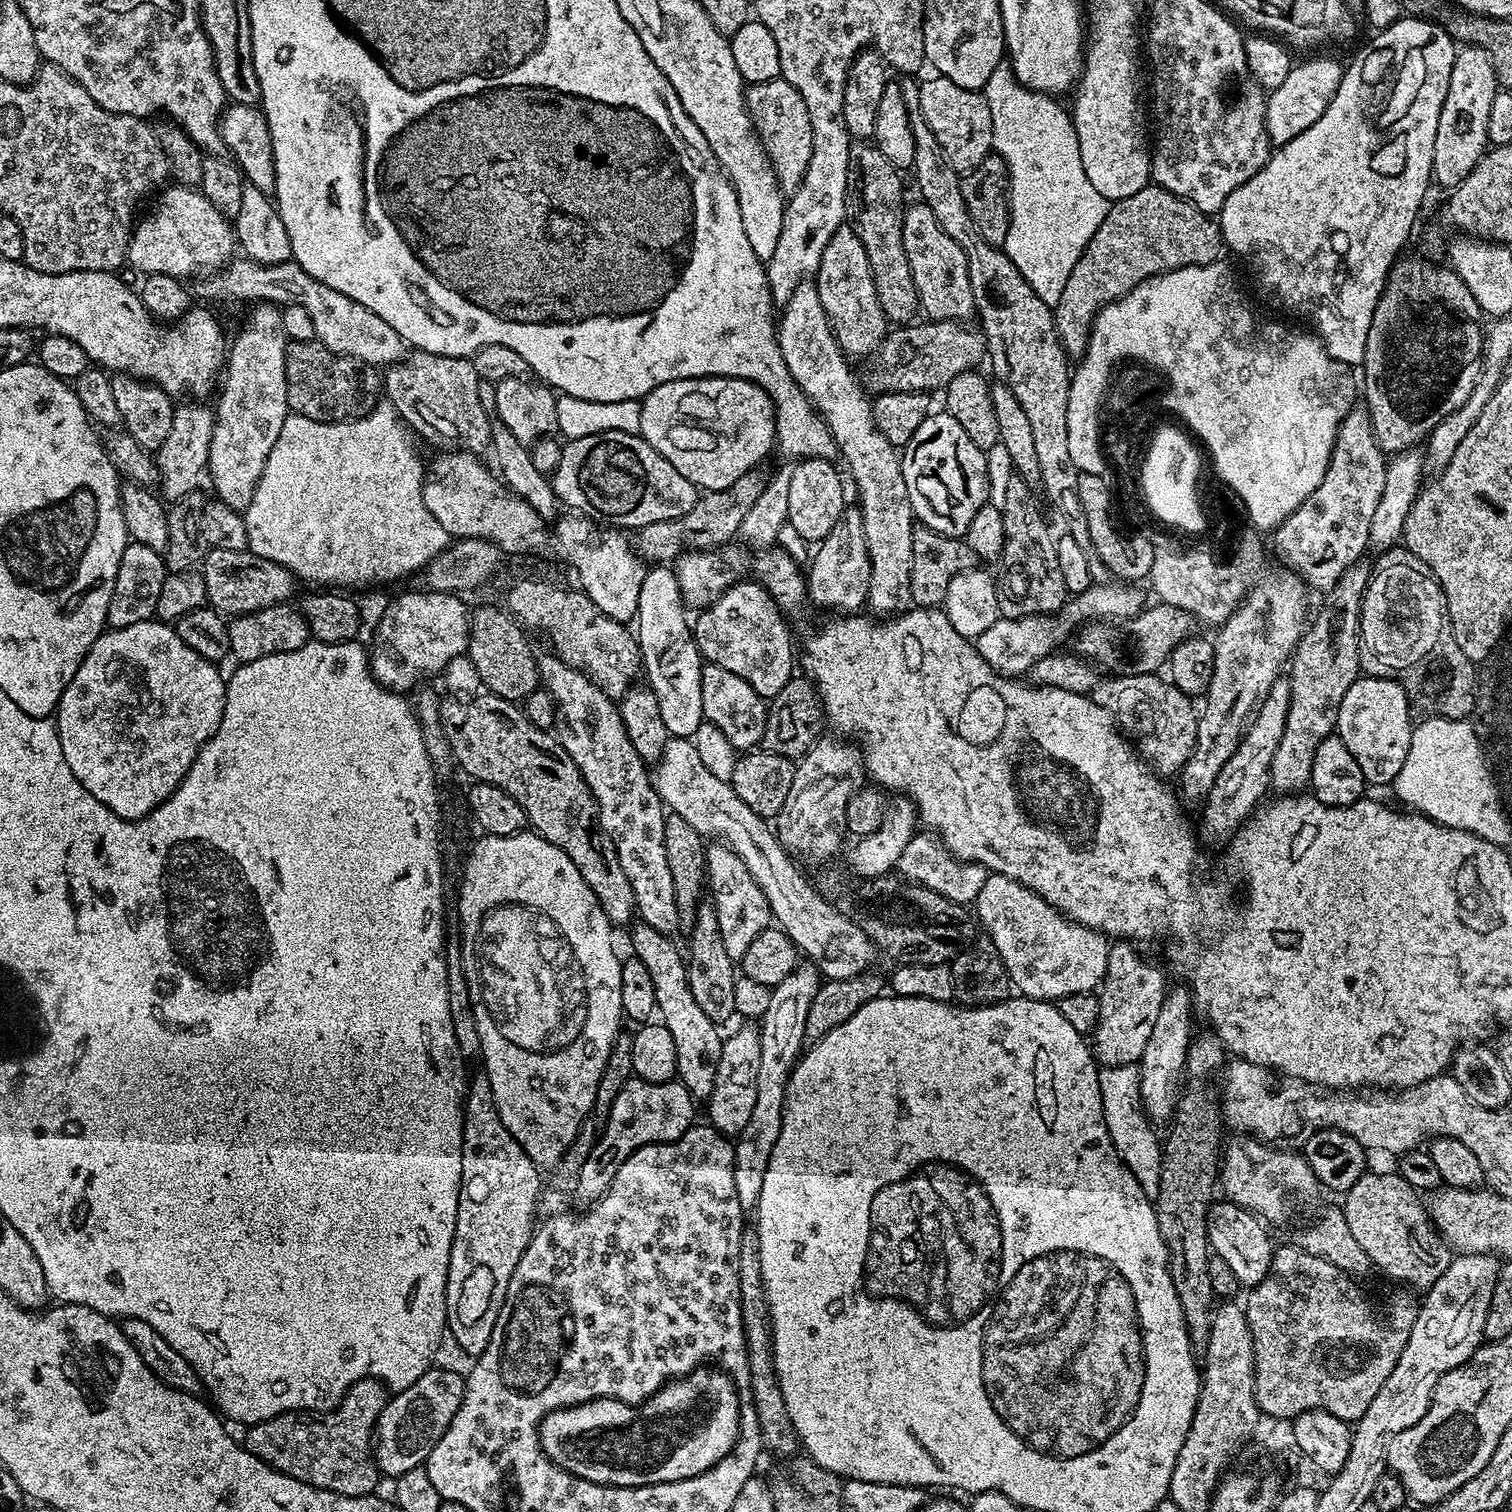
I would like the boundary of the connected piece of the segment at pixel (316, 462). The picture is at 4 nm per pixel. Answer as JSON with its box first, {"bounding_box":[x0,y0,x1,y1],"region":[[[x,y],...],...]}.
{"bounding_box":[242,402,450,582],"region":[[[387,402],[377,403],[376,407],[365,416],[360,416],[357,420],[343,420],[342,422],[318,422],[311,420],[305,416],[289,414],[286,422],[282,422],[282,434],[278,434],[278,442],[274,442],[274,450],[270,450],[270,458],[266,458],[266,466],[262,470],[262,478],[258,478],[258,486],[254,490],[254,498],[250,502],[250,506],[244,509],[242,515],[246,522],[246,538],[248,539],[248,551],[254,553],[258,558],[266,558],[270,562],[276,562],[278,566],[282,566],[286,570],[293,572],[296,568],[388,568],[388,576],[394,577],[396,582],[403,581],[404,576],[419,573],[427,564],[434,559],[437,554],[447,548],[450,543],[450,537],[446,530],[442,530],[442,526],[438,526],[438,518],[434,518],[434,514],[430,514],[430,510],[426,510],[426,502],[424,501],[424,474],[426,471],[425,461],[420,461],[420,456],[416,453],[416,448],[412,445],[413,437],[410,435],[409,429],[406,427],[396,409]]]}

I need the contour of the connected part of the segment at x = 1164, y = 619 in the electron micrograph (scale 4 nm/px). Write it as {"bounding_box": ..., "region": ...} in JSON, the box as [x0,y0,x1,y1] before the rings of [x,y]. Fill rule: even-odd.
{"bounding_box":[1075,603,1198,676],"region":[[[1154,603],[1130,620],[1115,626],[1088,626],[1077,631],[1075,651],[1095,665],[1109,668],[1109,673],[1117,676],[1150,676],[1159,673],[1167,665],[1169,656],[1184,640],[1197,635],[1198,619],[1177,606]],[[1100,627],[1100,628],[1092,628]]]}

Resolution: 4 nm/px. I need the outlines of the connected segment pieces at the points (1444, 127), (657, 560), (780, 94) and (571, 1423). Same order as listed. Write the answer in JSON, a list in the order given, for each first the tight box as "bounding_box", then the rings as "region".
[{"bounding_box":[1432,47,1497,190],"region":[[[1461,47],[1454,58],[1454,70],[1450,70],[1450,86],[1446,90],[1446,102],[1442,102],[1438,134],[1434,134],[1432,174],[1435,183],[1440,183],[1447,190],[1455,189],[1489,151],[1487,127],[1497,91],[1496,71],[1486,52],[1481,48]]]},{"bounding_box":[634,466,770,564],"region":[[[757,466],[742,474],[734,484],[720,491],[705,491],[689,514],[670,522],[651,523],[637,529],[634,547],[645,560],[654,564],[668,564],[679,559],[685,550],[699,551],[720,548],[724,542],[739,533],[741,522],[746,518],[770,479],[769,473]]]},{"bounding_box":[744,78,814,194],"region":[[[781,78],[747,85],[744,90],[744,101],[753,129],[764,146],[764,152],[772,164],[781,192],[785,194],[795,192],[806,174],[806,166],[810,166],[810,154],[814,150],[810,110],[806,110],[802,94],[798,94],[798,90],[790,86],[790,82]]]},{"bounding_box":[539,1366,742,1490],"region":[[[701,1366],[679,1378],[669,1379],[639,1406],[626,1400],[603,1399],[557,1408],[539,1426],[540,1448],[557,1467],[597,1486],[613,1484],[627,1490],[688,1480],[726,1458],[740,1438],[742,1397],[736,1393],[732,1380],[735,1379],[719,1367]]]}]

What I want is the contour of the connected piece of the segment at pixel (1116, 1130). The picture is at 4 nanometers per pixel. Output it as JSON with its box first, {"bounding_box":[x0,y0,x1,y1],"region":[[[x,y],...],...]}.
{"bounding_box":[1100,1064,1162,1198],"region":[[[1136,1064],[1110,1065],[1100,1068],[1100,1089],[1102,1090],[1102,1118],[1106,1118],[1106,1130],[1110,1130],[1110,1142],[1122,1158],[1122,1162],[1138,1178],[1142,1190],[1150,1198],[1158,1194],[1162,1174],[1162,1140],[1150,1123],[1141,1105],[1140,1069]]]}

